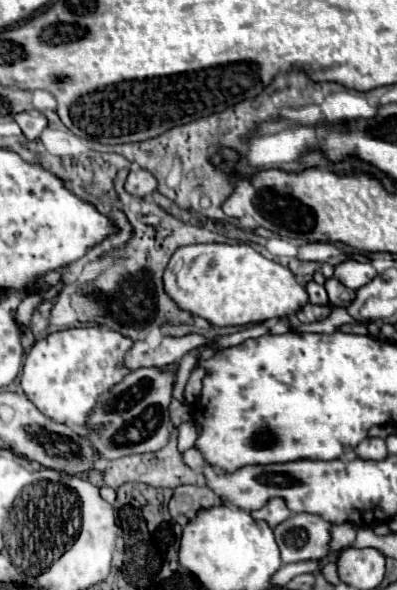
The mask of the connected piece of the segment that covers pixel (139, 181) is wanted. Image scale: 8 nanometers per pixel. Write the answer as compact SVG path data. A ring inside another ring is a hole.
M145 169L129 171L129 175L125 179L125 191L127 193L137 195L137 197L147 197L155 189L157 189L157 181L155 181L155 177L149 171L145 171Z

